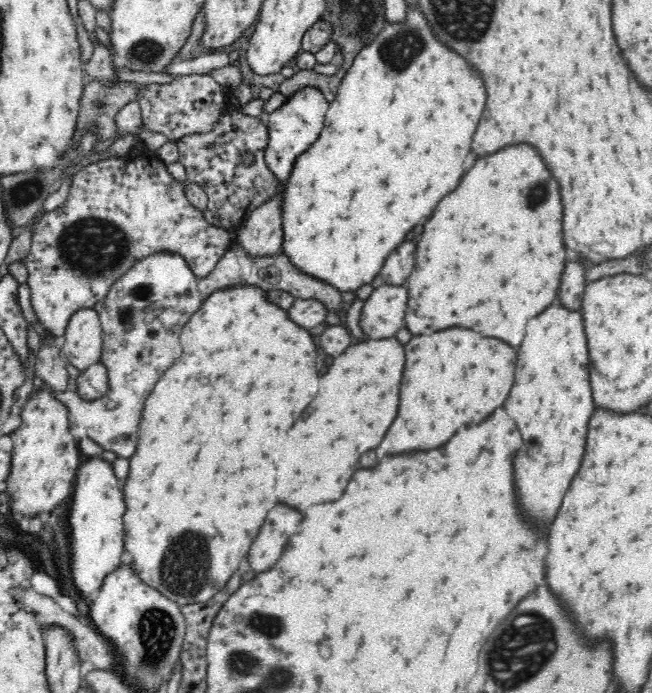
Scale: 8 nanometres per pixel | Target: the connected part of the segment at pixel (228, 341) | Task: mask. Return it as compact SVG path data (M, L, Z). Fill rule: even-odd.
M244 284L244 286L216 290L205 298L202 306L181 330L179 341L182 356L180 360L160 376L156 388L152 390L152 394L148 396L148 402L144 404L138 450L130 458L130 472L122 486L126 505L123 516L125 558L132 564L132 571L136 571L136 577L144 585L160 591L178 607L209 602L218 592L221 592L228 580L238 571L242 558L249 553L248 546L251 546L252 538L256 538L256 532L260 530L268 510L274 504L286 503L278 502L280 492L276 490L278 482L282 480L288 482L288 478L292 478L292 462L288 462L288 454L284 454L284 438L288 438L288 430L292 428L292 422L300 418L304 408L310 404L310 400L318 392L316 342L304 328L292 324L292 320L282 308L276 308L267 299L267 292L268 290L263 290L259 286Z

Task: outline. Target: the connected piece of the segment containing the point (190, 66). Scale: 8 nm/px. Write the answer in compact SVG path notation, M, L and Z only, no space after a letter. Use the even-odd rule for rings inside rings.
M224 51L210 52L201 54L192 60L173 60L172 64L168 64L162 73L172 74L174 76L191 75L191 74L209 74L212 70L222 68L229 65L228 53Z

